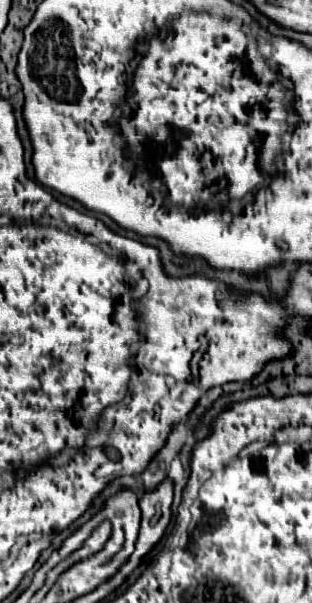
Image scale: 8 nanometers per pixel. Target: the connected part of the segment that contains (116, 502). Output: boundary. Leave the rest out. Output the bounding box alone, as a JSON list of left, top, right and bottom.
[101,491,141,557]

